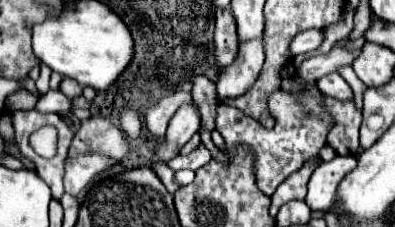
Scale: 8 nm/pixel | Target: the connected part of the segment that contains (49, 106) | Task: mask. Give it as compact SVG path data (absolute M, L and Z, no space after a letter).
M48 91L38 99L34 109L38 109L40 113L68 113L72 109L72 103L62 95L62 91Z

